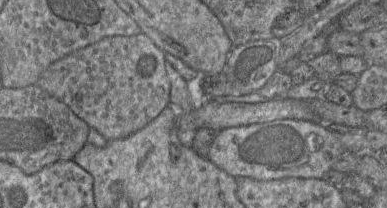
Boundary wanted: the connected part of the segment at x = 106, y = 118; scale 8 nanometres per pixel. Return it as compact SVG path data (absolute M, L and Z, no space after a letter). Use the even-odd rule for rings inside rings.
M143 32L133 36L105 37L53 62L36 85L65 103L107 141L126 138L144 128L170 104L171 82L165 69L165 52Z

